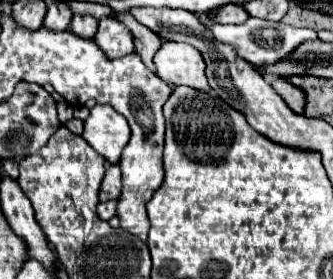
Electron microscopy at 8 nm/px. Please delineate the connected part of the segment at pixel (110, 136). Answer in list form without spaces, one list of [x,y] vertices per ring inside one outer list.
[[[96,105],[84,121],[82,139],[108,163],[118,163],[120,151],[130,139],[130,127],[110,105]]]

